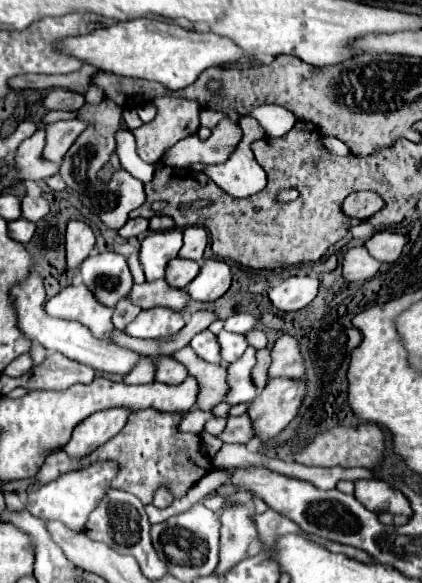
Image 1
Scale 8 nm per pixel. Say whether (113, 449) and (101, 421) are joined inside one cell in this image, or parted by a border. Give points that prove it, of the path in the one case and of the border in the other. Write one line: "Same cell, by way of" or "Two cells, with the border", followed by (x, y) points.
Two cells, with the border (86, 455), (91, 454), (96, 448), (108, 442), (108, 440), (115, 438), (116, 434), (119, 434), (120, 430), (124, 429), (130, 417)

